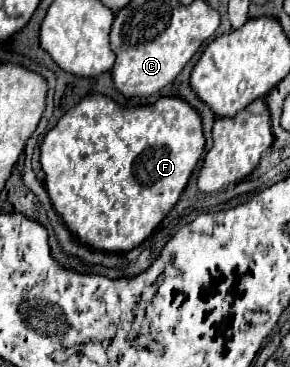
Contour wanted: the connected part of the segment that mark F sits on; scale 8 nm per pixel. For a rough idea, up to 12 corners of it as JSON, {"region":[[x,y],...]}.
{"region":[[86,95],[42,141],[66,227],[138,247],[204,151],[180,97]]}

